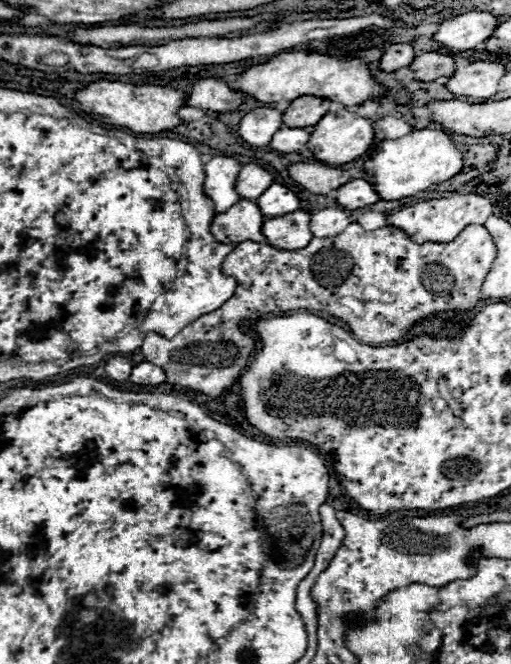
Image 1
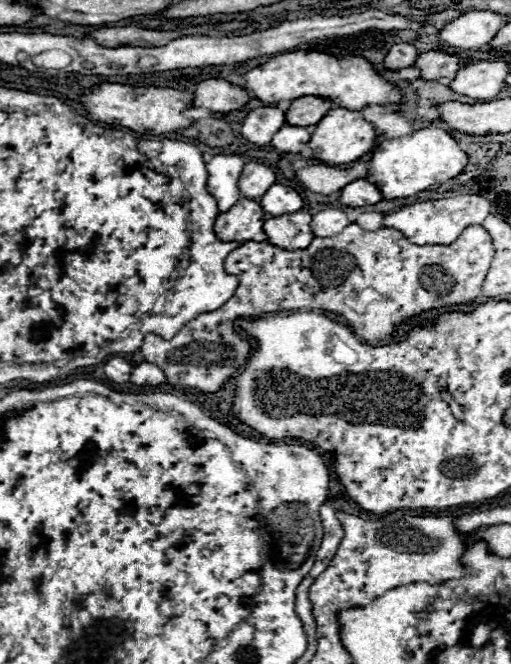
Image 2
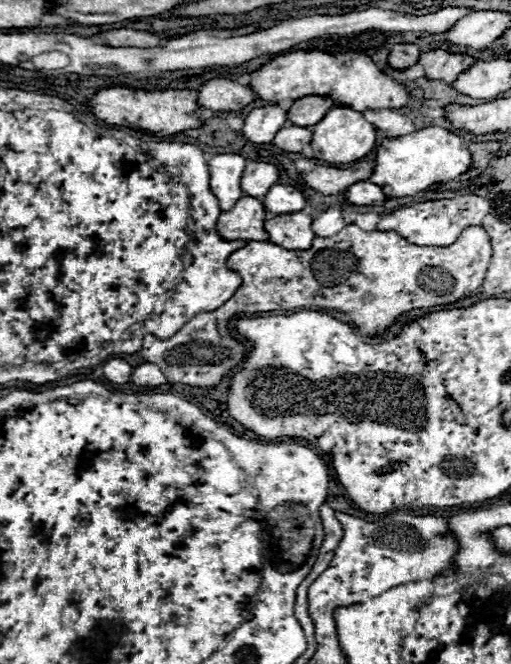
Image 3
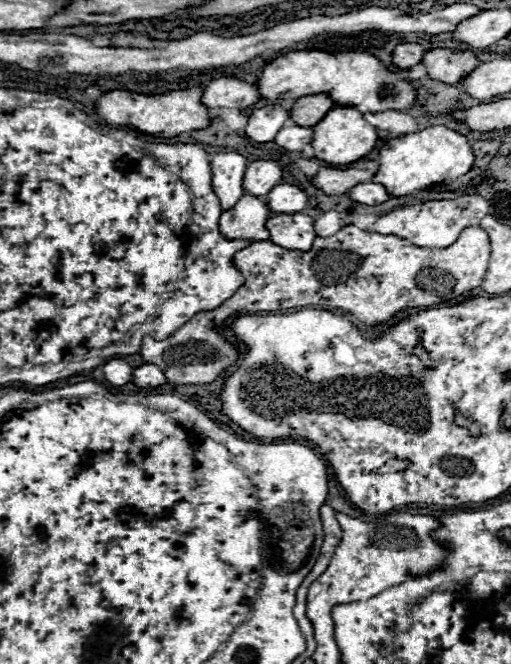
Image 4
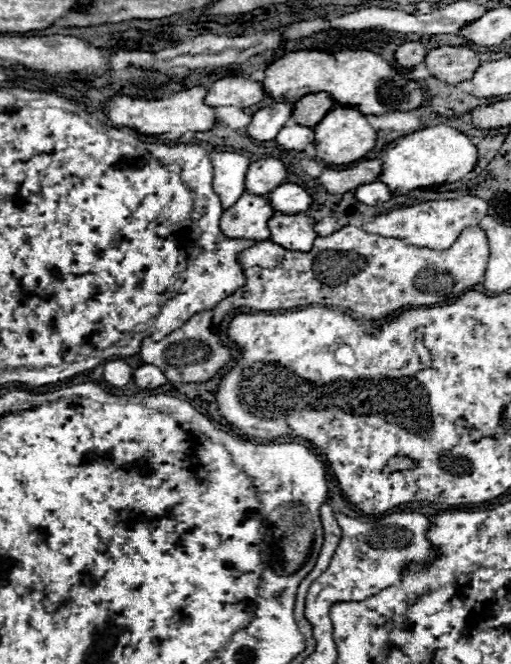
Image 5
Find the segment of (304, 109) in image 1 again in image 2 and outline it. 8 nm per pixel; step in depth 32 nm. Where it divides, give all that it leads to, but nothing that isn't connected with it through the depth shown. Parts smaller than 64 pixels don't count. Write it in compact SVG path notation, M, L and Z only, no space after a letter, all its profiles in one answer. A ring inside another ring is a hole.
M302 96L296 98L290 108L286 110L286 124L290 126L314 126L318 120L326 116L330 110L330 100L328 98L318 98L318 96ZM264 106L246 114L246 118L242 120L240 134L256 146L266 146L282 126L284 126L284 112L280 108Z

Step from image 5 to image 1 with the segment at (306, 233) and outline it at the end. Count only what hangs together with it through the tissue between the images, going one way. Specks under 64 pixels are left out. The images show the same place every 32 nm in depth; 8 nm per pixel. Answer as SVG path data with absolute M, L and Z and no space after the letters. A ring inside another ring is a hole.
M296 210L294 214L284 214L282 218L270 218L262 224L262 234L266 242L280 250L300 250L312 240L310 214Z

